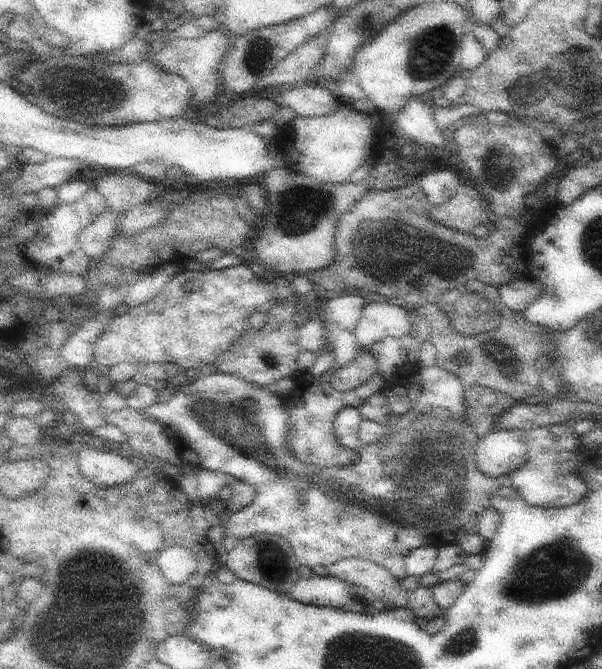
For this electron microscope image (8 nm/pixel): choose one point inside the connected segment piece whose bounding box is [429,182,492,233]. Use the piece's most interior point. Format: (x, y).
(467, 209)

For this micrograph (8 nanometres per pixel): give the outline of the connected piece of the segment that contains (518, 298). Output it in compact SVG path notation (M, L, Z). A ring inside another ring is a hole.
M518 277L514 282L498 287L500 300L512 312L526 311L542 292L544 286L538 280L528 280L525 277Z

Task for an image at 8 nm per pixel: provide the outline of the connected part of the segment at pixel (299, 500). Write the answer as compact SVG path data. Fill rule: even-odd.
M432 366L432 368L422 368L420 370L420 380L422 380L422 388L420 390L422 396L418 396L410 411L400 417L396 424L389 426L389 436L386 436L383 440L378 440L377 444L365 445L364 449L359 452L358 460L350 466L344 466L344 468L328 468L316 466L316 464L302 464L294 456L294 452L290 448L291 419L289 412L284 406L284 401L268 389L255 383L247 382L237 375L224 373L216 373L210 376L199 375L195 382L176 392L170 402L163 403L158 401L153 406L150 406L144 411L144 416L156 418L158 423L162 424L168 440L172 442L172 446L176 448L176 452L178 452L178 456L184 464L196 470L206 469L225 473L254 486L256 497L250 506L242 508L242 511L239 512L226 511L223 516L224 526L226 527L226 539L221 550L222 555L230 553L230 550L234 550L236 543L244 540L244 538L252 537L254 534L270 534L271 536L282 536L290 544L298 563L308 566L308 568L328 567L334 564L334 562L338 562L338 560L358 558L384 566L384 568L394 574L396 579L405 579L409 575L406 572L406 564L404 562L406 556L412 550L424 545L433 545L440 549L445 545L460 543L464 536L468 536L472 532L477 534L482 514L489 508L492 496L501 488L500 482L496 478L488 477L476 466L476 444L480 442L481 438L478 438L476 430L472 430L472 426L464 420L466 396L464 396L464 387L462 382L460 382L460 378L456 374L440 368L440 366Z

